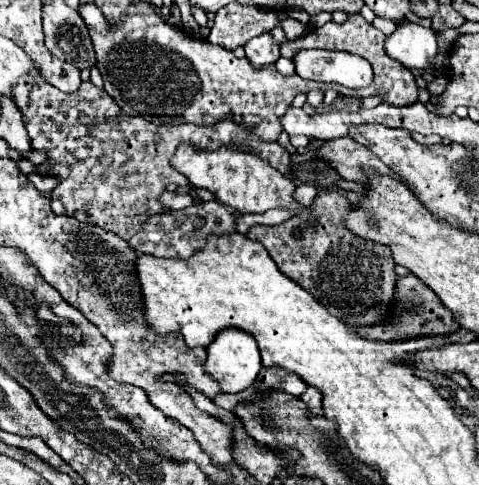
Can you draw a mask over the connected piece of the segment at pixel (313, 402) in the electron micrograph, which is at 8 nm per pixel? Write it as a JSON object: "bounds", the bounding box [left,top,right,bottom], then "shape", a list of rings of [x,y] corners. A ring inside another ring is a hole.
{"bounds":[301,388,321,414],"shape":[[[307,388],[305,390],[305,394],[301,396],[301,400],[311,408],[311,412],[313,414],[321,414],[321,396],[319,396],[319,392],[315,392],[315,388]]]}

